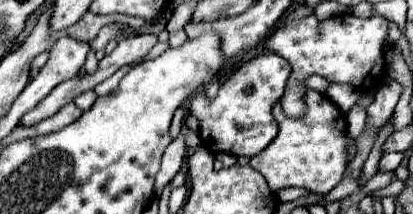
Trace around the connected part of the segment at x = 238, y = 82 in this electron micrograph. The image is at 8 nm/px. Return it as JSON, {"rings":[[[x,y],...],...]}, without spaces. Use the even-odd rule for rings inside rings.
{"rings":[[[277,54],[257,56],[239,66],[229,80],[225,80],[215,98],[207,98],[199,90],[191,98],[191,114],[199,118],[199,138],[213,154],[229,152],[235,156],[255,156],[269,146],[277,136],[277,122],[271,116],[273,104],[283,96],[291,66]]]}

